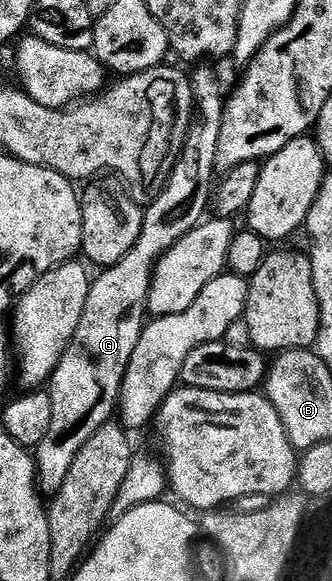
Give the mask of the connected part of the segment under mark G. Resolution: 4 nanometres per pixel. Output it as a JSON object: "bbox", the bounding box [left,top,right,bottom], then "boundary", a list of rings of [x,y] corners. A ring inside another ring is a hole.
{"bbox":[33,69,225,495],"boundary":[[[199,69],[192,72],[190,78],[197,120],[185,134],[183,151],[171,178],[155,202],[146,206],[141,235],[129,255],[116,265],[104,268],[100,272],[103,274],[92,280],[85,311],[81,311],[81,323],[77,323],[77,331],[51,376],[49,392],[53,399],[53,419],[49,422],[49,435],[41,439],[39,448],[33,453],[37,484],[44,494],[54,495],[58,491],[81,447],[85,447],[91,436],[116,416],[129,359],[133,359],[133,351],[137,351],[137,343],[149,317],[147,300],[155,264],[185,234],[193,231],[208,212],[217,181],[215,160],[217,143],[221,139],[225,92],[218,75],[211,69]]]}

